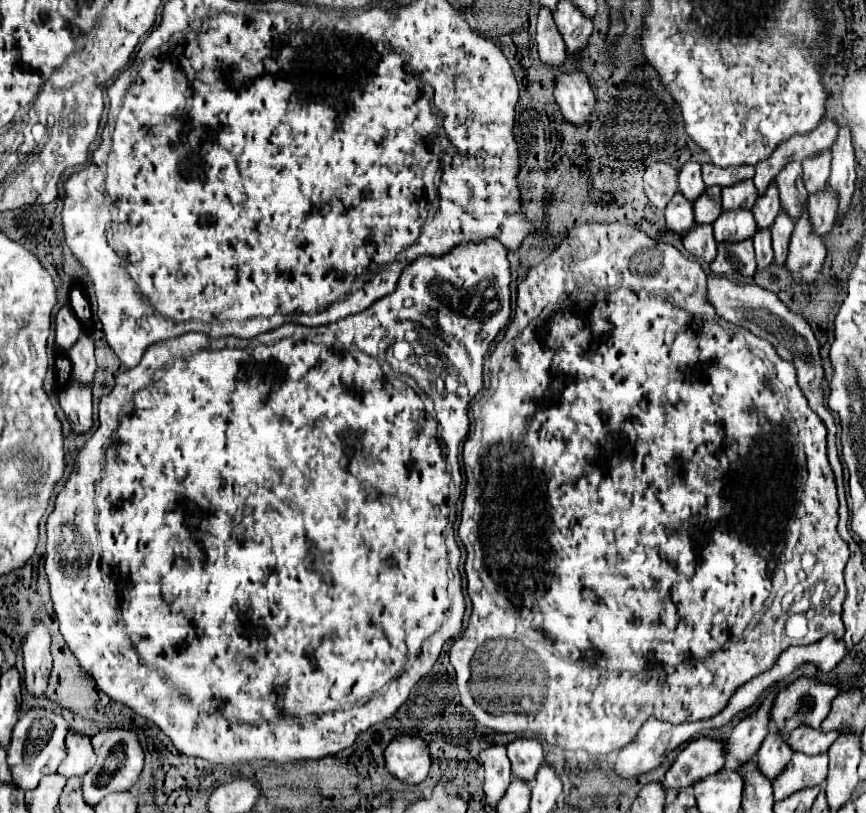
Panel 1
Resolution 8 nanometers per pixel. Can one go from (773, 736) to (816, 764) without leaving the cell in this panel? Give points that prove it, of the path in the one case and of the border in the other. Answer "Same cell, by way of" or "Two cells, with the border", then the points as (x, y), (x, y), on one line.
Two cells, with the border (771, 780), (774, 780), (784, 770), (784, 767), (789, 763), (789, 760), (791, 759), (793, 751)

